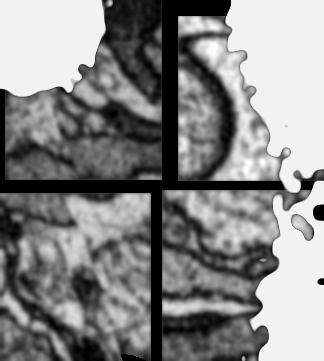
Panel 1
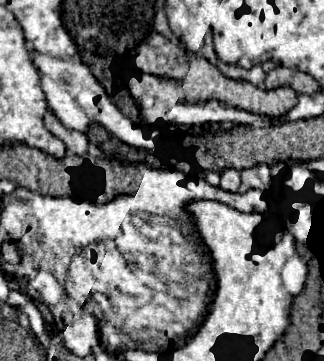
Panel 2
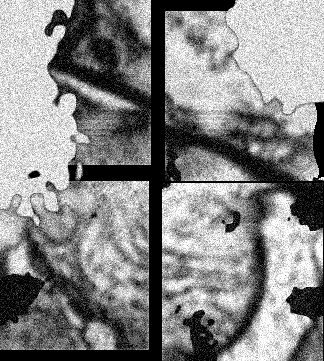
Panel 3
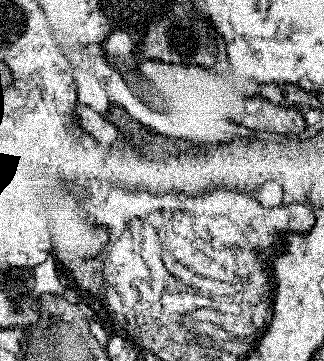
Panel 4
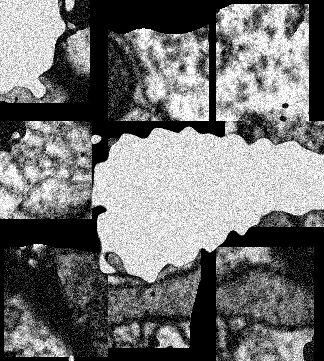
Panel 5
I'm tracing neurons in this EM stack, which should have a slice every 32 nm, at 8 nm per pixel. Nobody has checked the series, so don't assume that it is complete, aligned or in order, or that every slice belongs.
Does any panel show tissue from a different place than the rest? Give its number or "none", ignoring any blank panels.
none

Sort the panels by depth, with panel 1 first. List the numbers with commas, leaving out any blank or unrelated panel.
1, 5, 2, 3, 4

